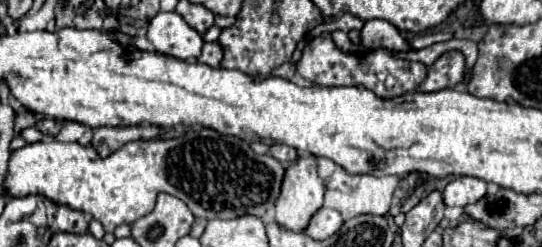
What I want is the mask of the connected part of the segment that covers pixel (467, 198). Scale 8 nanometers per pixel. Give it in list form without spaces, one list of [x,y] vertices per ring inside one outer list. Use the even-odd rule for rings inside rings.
[[[456,177],[444,187],[444,203],[466,207],[486,195],[486,181],[476,177]]]

